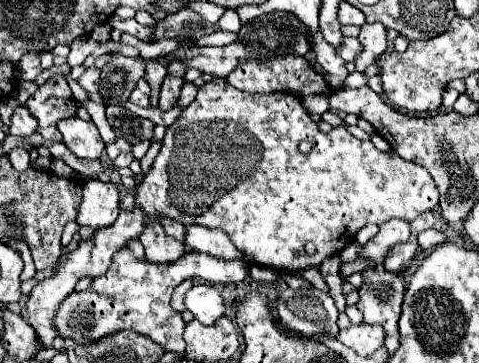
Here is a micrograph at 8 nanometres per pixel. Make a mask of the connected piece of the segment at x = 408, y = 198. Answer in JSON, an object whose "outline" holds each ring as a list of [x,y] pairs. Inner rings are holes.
{"outline":[[[213,77],[199,87],[195,101],[181,111],[171,127],[167,127],[161,151],[151,171],[137,187],[135,209],[131,213],[121,211],[111,227],[103,227],[87,241],[81,241],[51,277],[33,287],[27,299],[29,325],[35,329],[41,347],[51,347],[57,335],[53,327],[57,307],[75,291],[79,279],[97,277],[109,269],[113,255],[125,247],[129,239],[141,235],[143,217],[153,219],[167,215],[185,225],[197,223],[203,227],[223,229],[235,247],[257,265],[275,269],[303,269],[321,265],[325,257],[339,253],[347,243],[353,241],[355,233],[369,223],[381,225],[393,217],[411,223],[417,215],[433,209],[437,203],[439,193],[425,167],[401,159],[395,151],[383,153],[373,143],[353,137],[345,127],[333,127],[329,133],[323,133],[305,111],[301,97],[287,91],[249,95],[229,87],[227,79]],[[301,141],[311,143],[309,153],[299,151]],[[309,241],[317,247],[315,255],[305,253],[305,243]]]}

